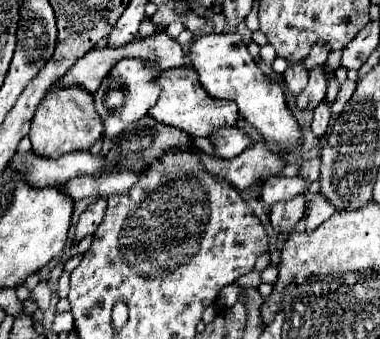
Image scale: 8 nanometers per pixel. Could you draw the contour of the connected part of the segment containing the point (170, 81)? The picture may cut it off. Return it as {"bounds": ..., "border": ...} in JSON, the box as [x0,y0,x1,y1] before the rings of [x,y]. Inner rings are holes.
{"bounds":[149,68,239,138],"border":[[[193,68],[165,70],[161,76],[157,76],[155,82],[161,86],[161,96],[157,104],[149,110],[149,116],[153,116],[157,122],[163,122],[167,126],[181,128],[189,132],[193,138],[207,136],[211,130],[221,126],[233,126],[239,118],[237,104],[233,104],[231,100],[211,98],[205,92],[205,88],[201,88],[201,82],[197,80],[197,72],[193,72]]]}

